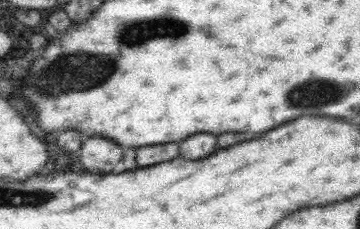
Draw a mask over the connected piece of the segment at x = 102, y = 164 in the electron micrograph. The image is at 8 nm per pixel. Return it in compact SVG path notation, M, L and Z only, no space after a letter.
M105 138L84 139L80 148L80 167L86 172L111 172L121 160L125 150L115 144L113 140L105 140Z

